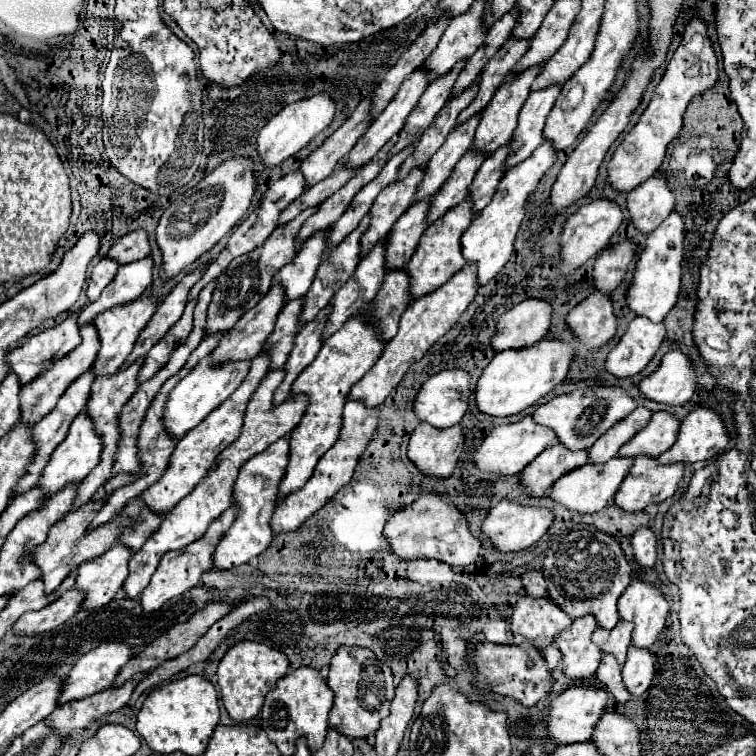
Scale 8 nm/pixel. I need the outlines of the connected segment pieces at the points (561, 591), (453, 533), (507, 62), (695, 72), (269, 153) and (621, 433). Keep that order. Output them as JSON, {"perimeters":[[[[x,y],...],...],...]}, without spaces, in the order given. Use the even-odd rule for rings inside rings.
{"perimeters":[[[[578,529],[556,539],[546,551],[544,579],[548,583],[548,597],[554,599],[570,619],[594,615],[598,627],[612,629],[620,621],[616,601],[632,581],[632,567],[612,535],[594,529]]],[[[436,493],[420,495],[412,505],[388,517],[384,537],[388,539],[392,553],[404,561],[436,559],[450,567],[466,567],[474,563],[480,553],[480,541],[472,539],[464,515],[448,501],[448,497],[440,497]]],[[[508,39],[498,53],[486,63],[486,67],[480,73],[478,79],[478,93],[474,97],[474,101],[470,103],[470,107],[466,107],[466,111],[462,111],[462,115],[458,115],[458,125],[462,125],[464,121],[468,121],[472,115],[480,113],[490,99],[494,97],[496,89],[500,87],[500,83],[504,81],[504,77],[508,75],[508,71],[512,71],[512,67],[520,61],[520,57],[526,53],[530,41],[516,41],[516,39]]],[[[694,17],[690,25],[686,27],[686,33],[682,37],[682,43],[674,51],[672,59],[666,65],[666,71],[654,91],[654,97],[646,111],[640,115],[640,121],[624,135],[620,145],[616,147],[610,163],[608,163],[608,185],[618,193],[630,193],[634,187],[642,185],[648,177],[652,177],[666,155],[666,147],[682,129],[682,115],[686,111],[686,105],[696,93],[702,93],[718,81],[718,69],[716,69],[716,55],[712,49],[712,43],[706,35],[706,25]]],[[[320,93],[304,101],[296,101],[288,107],[284,107],[278,115],[274,115],[266,127],[258,133],[258,157],[262,159],[264,167],[276,167],[288,157],[296,155],[300,147],[306,147],[322,129],[326,129],[332,123],[334,117],[334,101],[330,95]]],[[[636,407],[626,419],[622,419],[622,423],[618,423],[618,427],[612,427],[606,435],[602,435],[602,439],[598,439],[598,443],[594,443],[594,447],[588,449],[588,463],[606,463],[616,457],[618,449],[646,427],[650,417],[652,413],[646,407]]]]}

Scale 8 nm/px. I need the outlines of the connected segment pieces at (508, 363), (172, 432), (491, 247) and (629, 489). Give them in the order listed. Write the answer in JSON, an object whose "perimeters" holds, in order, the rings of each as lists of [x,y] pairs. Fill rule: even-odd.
{"perimeters":[[[[558,339],[538,341],[534,347],[528,347],[524,351],[502,351],[494,355],[494,359],[488,363],[476,383],[474,401],[478,411],[492,417],[510,417],[522,413],[538,399],[548,395],[566,377],[570,361],[572,347]]],[[[210,355],[202,359],[168,395],[168,401],[164,405],[164,429],[172,439],[182,439],[190,429],[200,425],[208,413],[212,413],[222,401],[226,401],[234,389],[246,379],[250,361],[238,361],[238,363],[226,363],[220,367],[210,367]]],[[[542,143],[526,161],[506,171],[502,183],[498,185],[498,191],[494,193],[494,199],[484,207],[484,211],[474,219],[474,223],[470,223],[468,231],[464,231],[460,239],[462,255],[468,259],[468,263],[476,265],[476,275],[480,285],[486,285],[490,279],[494,279],[500,273],[500,269],[508,263],[514,251],[514,237],[518,233],[520,221],[524,219],[526,201],[534,193],[538,181],[552,167],[554,161],[556,161],[556,151],[550,147],[550,143]]],[[[634,457],[622,487],[614,495],[614,505],[622,511],[642,511],[652,503],[658,505],[674,495],[682,475],[682,463],[658,465],[656,459]]]]}

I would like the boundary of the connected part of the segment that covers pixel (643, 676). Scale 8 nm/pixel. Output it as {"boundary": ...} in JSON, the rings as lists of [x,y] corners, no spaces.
{"boundary":[[[628,649],[628,659],[622,669],[622,681],[632,697],[642,697],[654,679],[654,661],[648,651]]]}

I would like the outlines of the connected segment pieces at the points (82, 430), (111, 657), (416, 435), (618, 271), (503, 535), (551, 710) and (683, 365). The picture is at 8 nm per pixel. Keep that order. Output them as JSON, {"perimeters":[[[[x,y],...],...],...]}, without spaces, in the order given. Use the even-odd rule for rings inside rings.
{"perimeters":[[[[80,413],[74,419],[74,423],[70,425],[70,431],[68,431],[66,439],[50,455],[50,461],[44,467],[42,475],[40,475],[40,481],[38,481],[36,487],[42,491],[42,499],[48,501],[52,495],[56,495],[58,491],[62,491],[66,485],[80,483],[98,465],[100,451],[102,451],[102,439],[100,439],[100,435],[94,431],[92,421],[84,413]]],[[[102,643],[94,647],[82,655],[64,677],[58,705],[104,691],[128,659],[132,659],[132,647],[126,643]]],[[[420,423],[408,441],[408,459],[422,475],[446,479],[452,475],[462,447],[464,435],[460,425],[434,429],[428,423]]],[[[622,241],[612,247],[606,247],[594,263],[594,271],[592,271],[594,289],[600,291],[602,295],[610,295],[620,285],[628,269],[628,263],[634,257],[634,251],[636,245],[632,241]]],[[[502,501],[494,509],[490,509],[486,519],[482,521],[482,533],[492,541],[496,551],[512,553],[512,551],[530,549],[548,531],[548,527],[552,525],[552,519],[554,519],[554,515],[548,509],[528,507],[528,505],[522,507],[512,501]]],[[[576,685],[576,687],[568,687],[562,695],[554,697],[550,701],[548,707],[548,715],[546,715],[546,723],[548,723],[548,739],[554,745],[568,745],[568,743],[580,743],[580,741],[588,741],[592,735],[594,725],[598,723],[600,715],[604,713],[608,701],[608,693],[598,689],[598,687],[590,687],[590,685]]],[[[668,351],[658,371],[644,377],[638,383],[638,389],[642,397],[650,401],[680,405],[692,397],[696,389],[696,373],[682,351]]]]}

